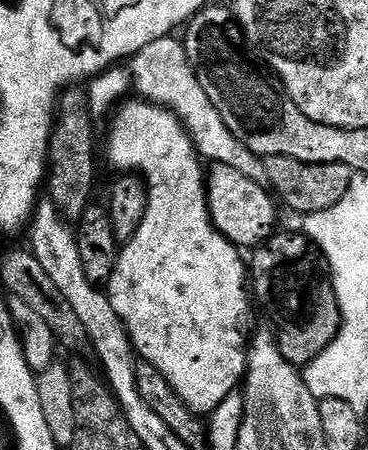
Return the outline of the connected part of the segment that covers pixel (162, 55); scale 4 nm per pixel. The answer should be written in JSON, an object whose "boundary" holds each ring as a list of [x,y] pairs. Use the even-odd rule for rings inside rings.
{"boundary":[[[167,37],[152,41],[150,45],[144,45],[135,55],[128,60],[128,70],[135,92],[139,91],[141,98],[148,103],[154,103],[157,107],[167,107],[174,116],[184,125],[184,129],[190,135],[194,147],[203,160],[220,165],[232,165],[232,169],[240,169],[244,177],[252,177],[252,181],[266,183],[266,174],[262,159],[244,145],[220,121],[220,113],[216,113],[216,105],[208,101],[208,93],[200,89],[200,81],[196,81],[192,65],[186,56],[186,48],[181,38]]]}

